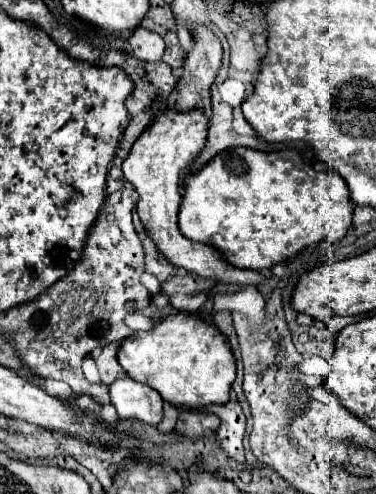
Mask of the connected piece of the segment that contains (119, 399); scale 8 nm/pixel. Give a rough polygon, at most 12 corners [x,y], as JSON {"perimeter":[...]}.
{"perimeter":[[132,378],[110,384],[122,420],[158,424],[162,398]]}

